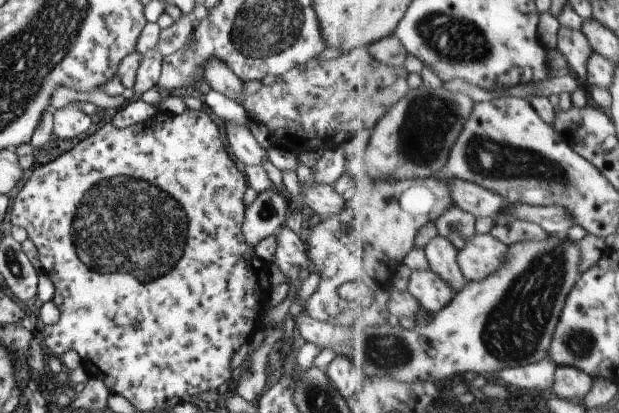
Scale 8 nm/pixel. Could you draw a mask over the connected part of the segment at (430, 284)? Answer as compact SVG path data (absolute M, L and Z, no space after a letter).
M414 270L409 290L428 311L442 311L455 300L456 289L436 271Z

